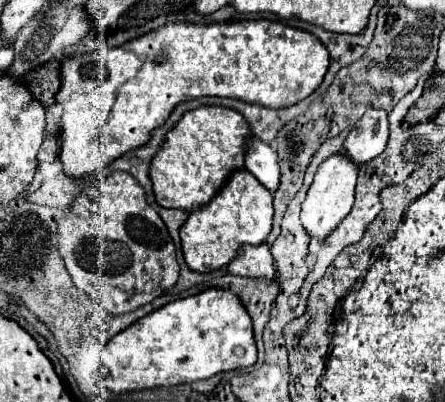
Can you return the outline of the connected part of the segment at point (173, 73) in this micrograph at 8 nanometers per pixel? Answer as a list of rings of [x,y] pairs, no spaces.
[[[226,21],[212,25],[196,23],[166,23],[152,33],[126,41],[124,45],[90,55],[68,57],[60,65],[60,91],[56,101],[64,107],[62,113],[62,147],[60,159],[70,177],[84,177],[106,167],[116,157],[144,145],[152,129],[160,127],[170,111],[186,99],[204,95],[232,97],[244,103],[254,103],[270,109],[290,107],[308,97],[328,71],[326,47],[314,35],[302,29],[282,25],[278,21]]]

